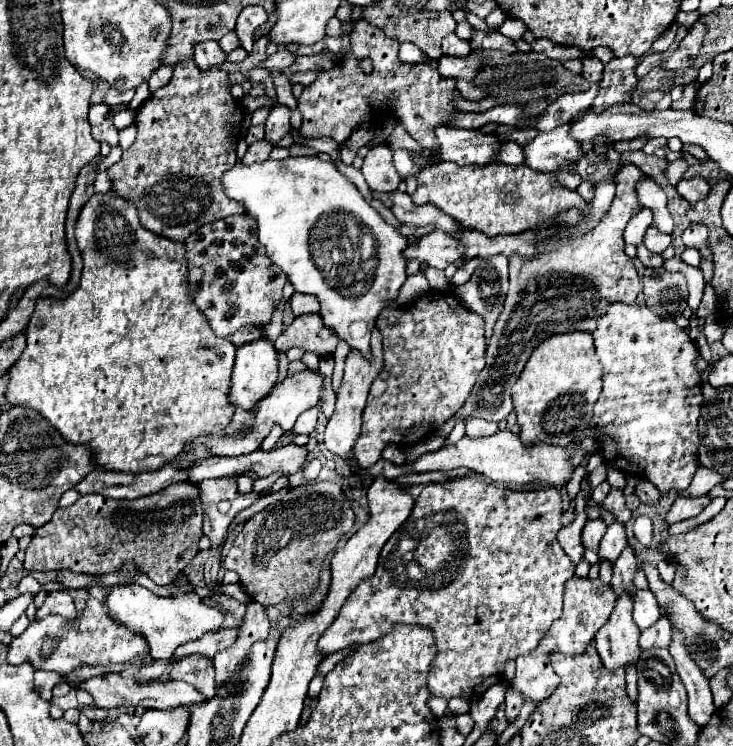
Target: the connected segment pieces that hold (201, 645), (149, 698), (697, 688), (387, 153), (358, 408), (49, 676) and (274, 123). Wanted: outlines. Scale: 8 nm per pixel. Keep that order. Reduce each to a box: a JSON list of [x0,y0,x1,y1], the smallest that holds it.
[[171,629,237,661],[81,673,205,711],[669,629,715,727],[361,143,401,193],[323,327,383,471],[35,671,61,701],[265,105,291,143]]

